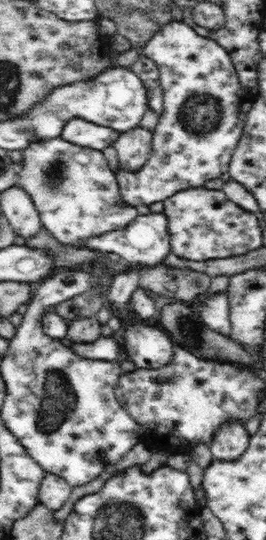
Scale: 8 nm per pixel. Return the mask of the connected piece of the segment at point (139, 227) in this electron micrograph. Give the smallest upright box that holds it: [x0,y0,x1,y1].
[80,212,171,268]

